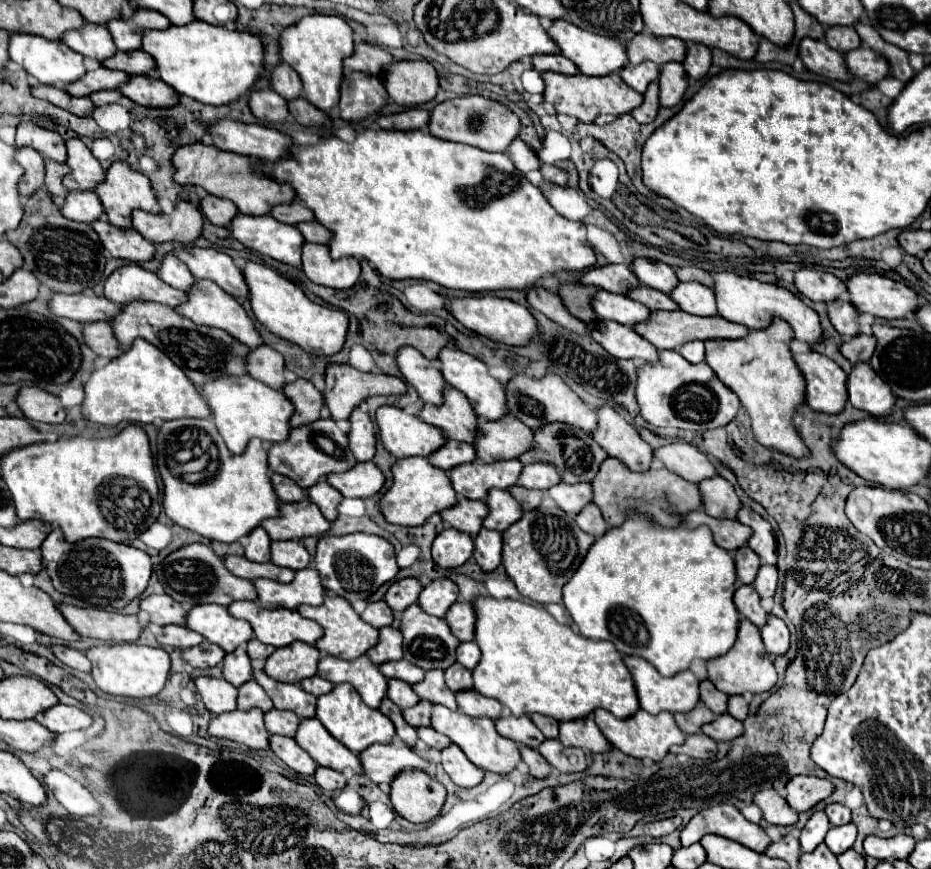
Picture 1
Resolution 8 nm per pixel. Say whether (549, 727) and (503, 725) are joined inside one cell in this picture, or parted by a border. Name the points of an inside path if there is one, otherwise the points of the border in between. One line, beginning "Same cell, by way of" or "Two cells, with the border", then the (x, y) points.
Two cells, with the border (530, 716), (532, 723), (534, 723), (534, 725), (536, 725), (536, 727), (544, 734), (544, 737), (546, 737), (546, 739)

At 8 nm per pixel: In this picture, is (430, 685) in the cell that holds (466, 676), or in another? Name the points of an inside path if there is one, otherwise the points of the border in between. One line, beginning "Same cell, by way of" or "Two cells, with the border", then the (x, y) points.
Two cells, with the border (443, 670), (446, 685), (449, 687), (449, 690), (455, 692)

